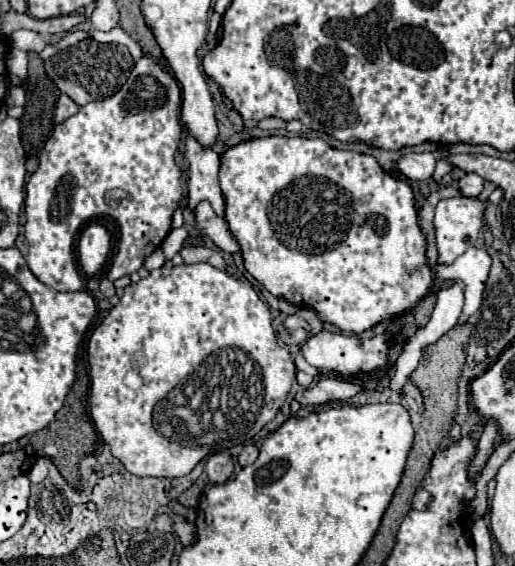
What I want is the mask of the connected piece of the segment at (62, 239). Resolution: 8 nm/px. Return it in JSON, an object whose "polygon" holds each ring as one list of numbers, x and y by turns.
{"polygon":[[142,56,126,84,110,98,90,102,62,124,56,124,52,136,46,140,40,166,26,184,26,224,24,236,30,244,26,256,32,274,58,292,80,290,80,274,74,258,74,242,78,232,94,220,112,220,118,226,118,248,108,268,108,280,118,280,138,272,144,258,150,256,164,242,172,228,172,214,182,198,180,168,174,162,178,140,182,134,180,124,180,88,172,74,162,70,150,56]]}

